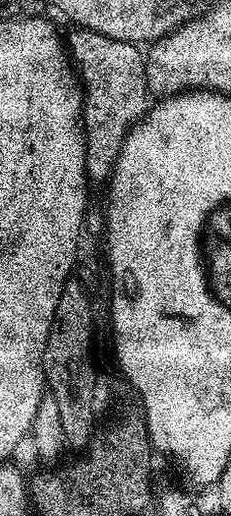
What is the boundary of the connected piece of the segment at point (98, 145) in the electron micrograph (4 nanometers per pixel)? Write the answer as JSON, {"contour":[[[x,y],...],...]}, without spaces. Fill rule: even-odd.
{"contour":[[[79,35],[78,38],[76,38],[74,40],[74,45],[75,45],[75,50],[78,50],[77,59],[79,62],[76,65],[76,70],[77,70],[77,73],[80,75],[80,81],[82,84],[82,93],[83,93],[83,96],[82,96],[82,126],[86,130],[86,176],[87,176],[87,179],[89,179],[89,181],[91,183],[94,183],[94,182],[105,183],[107,181],[107,179],[109,179],[110,175],[113,174],[113,172],[114,172],[114,165],[116,164],[116,160],[120,156],[120,152],[122,151],[122,145],[124,144],[124,140],[127,138],[127,136],[130,135],[130,130],[138,123],[138,121],[141,120],[141,118],[143,118],[143,116],[146,115],[146,111],[148,109],[148,101],[146,102],[146,98],[148,99],[148,91],[146,89],[146,60],[145,60],[143,51],[141,49],[139,49],[139,47],[137,45],[134,45],[130,42],[125,42],[124,40],[110,39],[108,36],[106,36],[104,38],[98,38],[98,35]]]}

